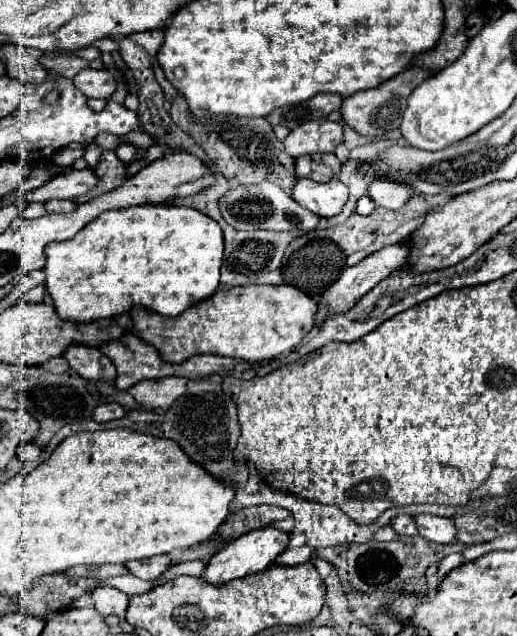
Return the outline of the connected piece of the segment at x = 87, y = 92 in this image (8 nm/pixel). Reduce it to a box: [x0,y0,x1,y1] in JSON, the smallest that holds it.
[74,68,116,100]

